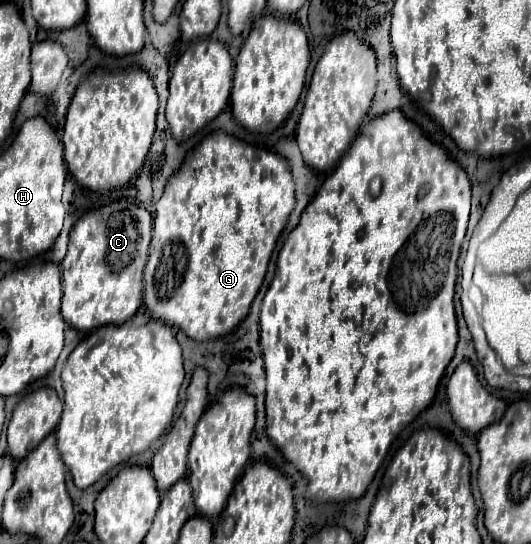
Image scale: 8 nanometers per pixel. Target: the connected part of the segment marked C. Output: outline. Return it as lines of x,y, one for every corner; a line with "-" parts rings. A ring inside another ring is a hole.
118,200
84,212
70,230
62,272
62,318
76,330
92,332
106,324
124,324
142,304
142,272
152,238
152,214
134,202

